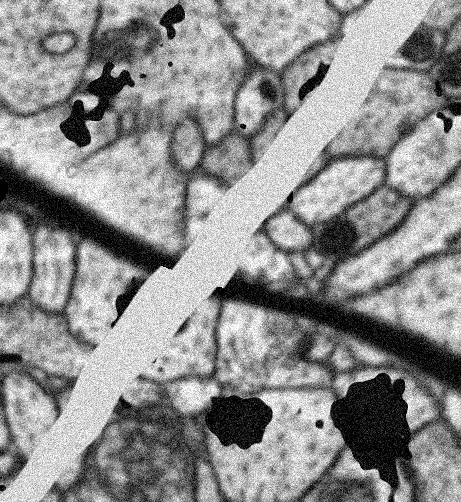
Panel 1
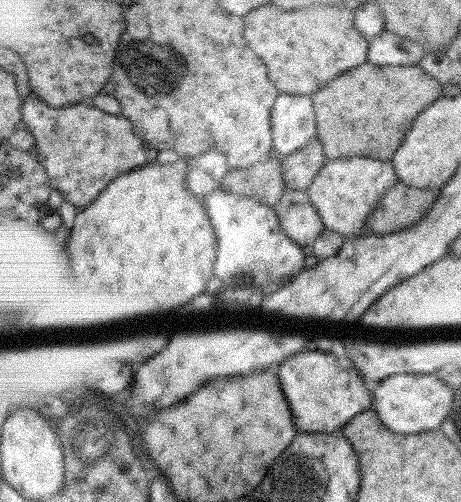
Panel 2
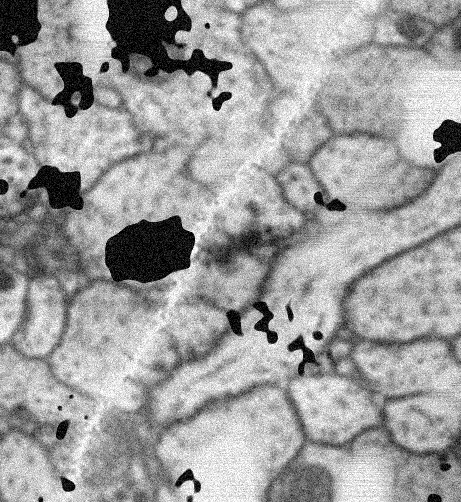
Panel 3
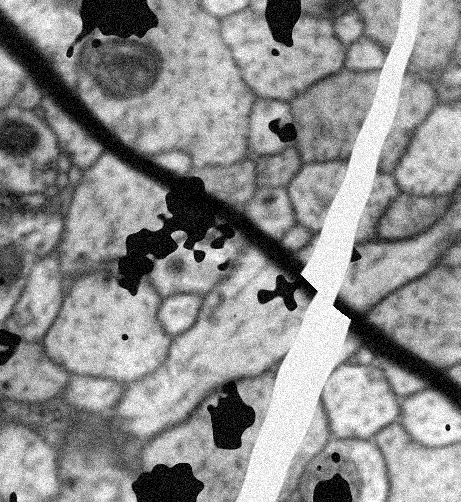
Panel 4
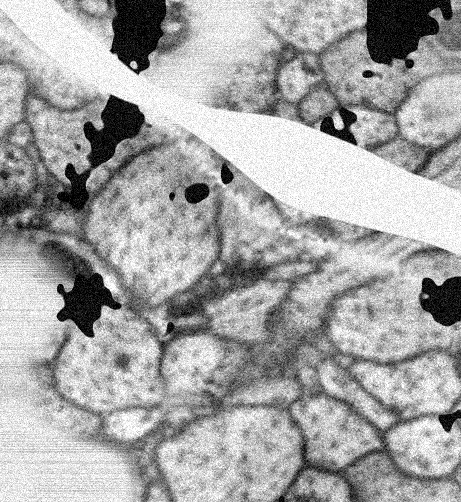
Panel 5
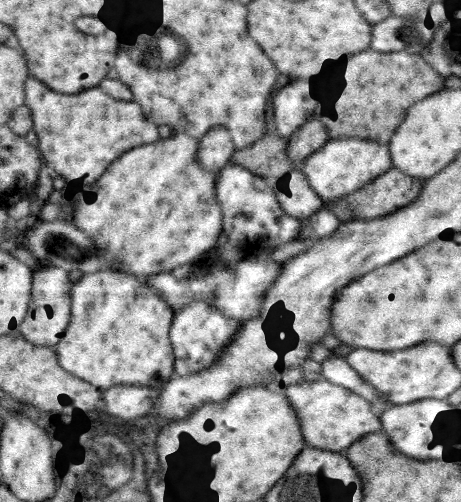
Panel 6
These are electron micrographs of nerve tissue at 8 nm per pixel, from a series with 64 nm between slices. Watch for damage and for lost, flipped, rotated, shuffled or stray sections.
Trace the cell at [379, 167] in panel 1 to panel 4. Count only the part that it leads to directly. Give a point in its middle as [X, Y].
[323, 193]

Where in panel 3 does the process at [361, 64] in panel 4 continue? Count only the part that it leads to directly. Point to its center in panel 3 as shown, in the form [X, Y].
[393, 29]

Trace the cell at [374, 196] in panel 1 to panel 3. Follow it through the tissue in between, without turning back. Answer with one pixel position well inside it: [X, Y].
[401, 183]

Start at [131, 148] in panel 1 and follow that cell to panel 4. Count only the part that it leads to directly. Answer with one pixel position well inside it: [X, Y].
[141, 196]

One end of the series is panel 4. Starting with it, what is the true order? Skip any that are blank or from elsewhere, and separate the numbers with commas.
4, 2, 3, 6, 5, 1

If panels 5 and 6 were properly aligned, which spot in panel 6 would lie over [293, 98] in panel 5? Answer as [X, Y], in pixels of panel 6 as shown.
[285, 128]

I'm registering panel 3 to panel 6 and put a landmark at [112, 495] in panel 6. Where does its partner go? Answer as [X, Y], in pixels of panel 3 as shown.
[116, 487]

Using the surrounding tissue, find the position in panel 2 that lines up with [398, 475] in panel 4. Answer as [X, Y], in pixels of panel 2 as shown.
[368, 467]

